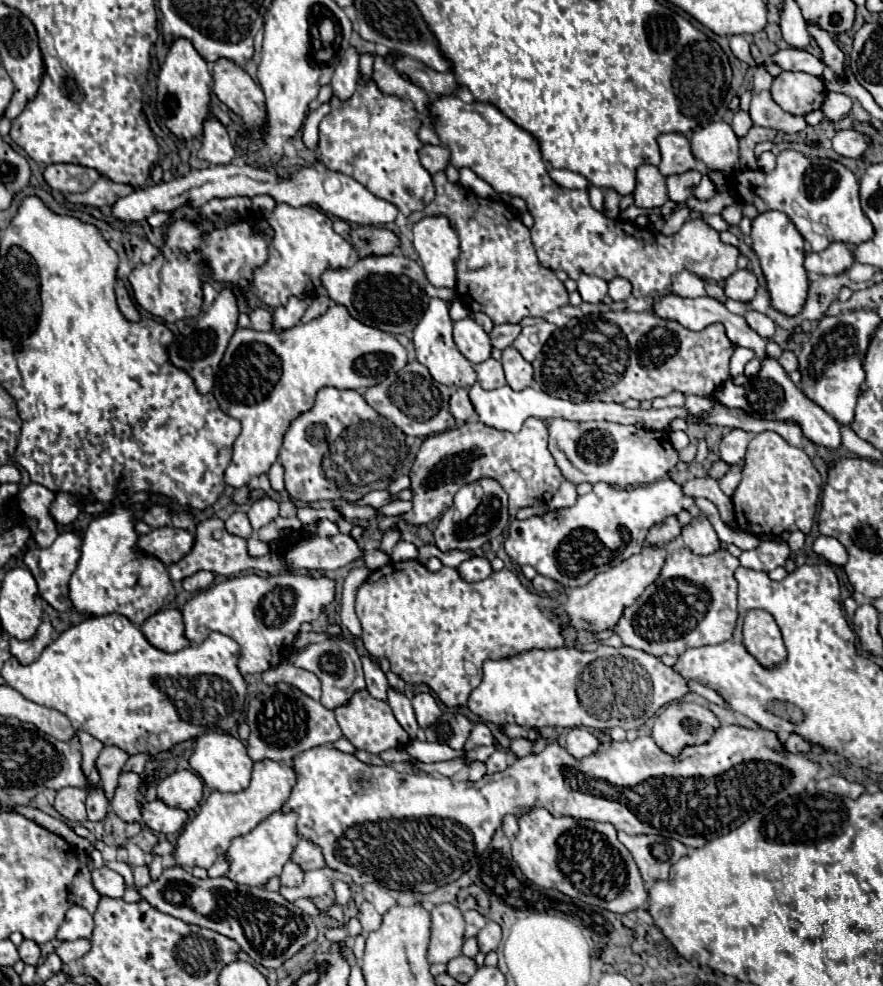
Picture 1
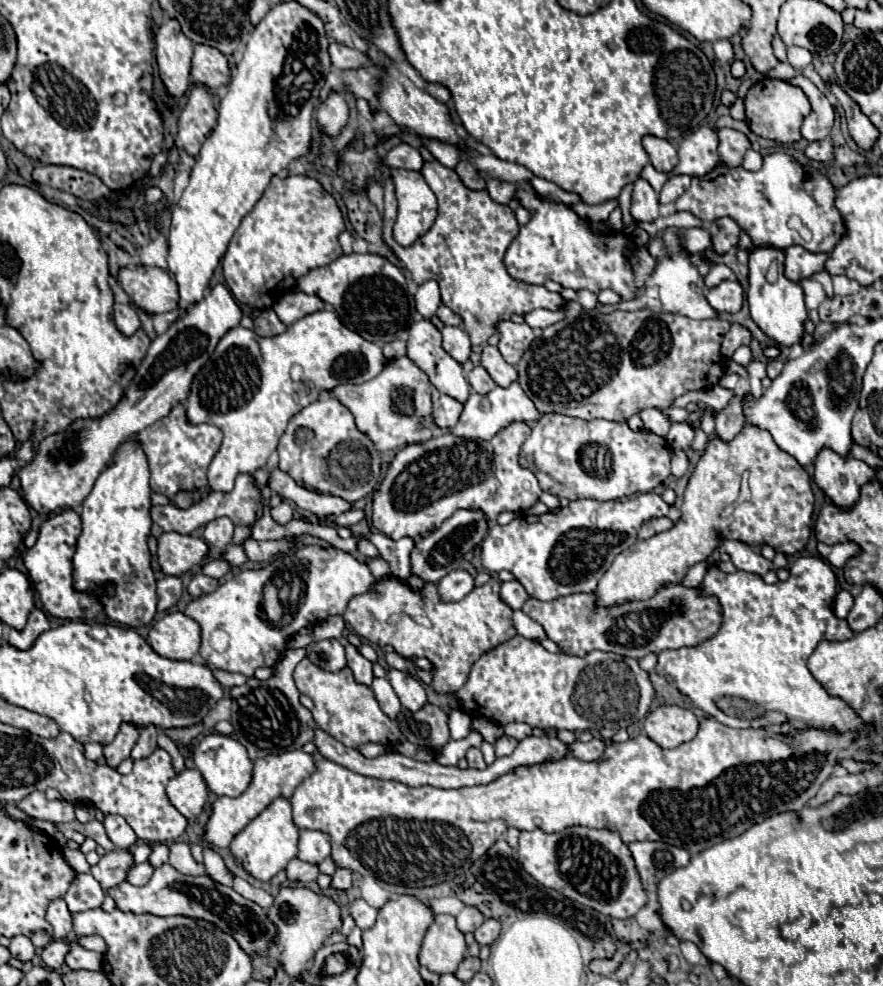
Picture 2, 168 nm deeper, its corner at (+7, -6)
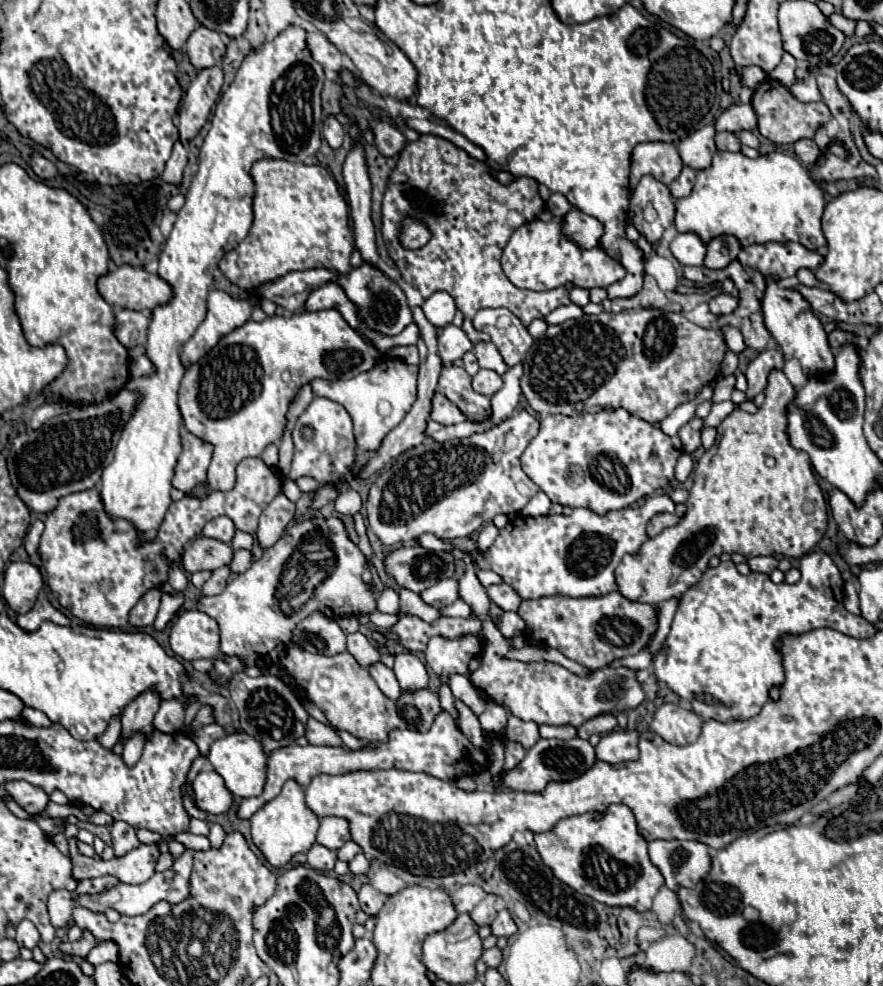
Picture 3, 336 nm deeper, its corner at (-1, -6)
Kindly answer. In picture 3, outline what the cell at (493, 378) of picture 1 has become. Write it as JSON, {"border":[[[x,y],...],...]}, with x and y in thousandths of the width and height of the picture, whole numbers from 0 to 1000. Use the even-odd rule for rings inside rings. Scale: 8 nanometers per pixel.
{"border":[[[544,375],[537,383],[535,383],[535,394],[548,402],[557,402],[569,394],[569,381],[559,375]]]}

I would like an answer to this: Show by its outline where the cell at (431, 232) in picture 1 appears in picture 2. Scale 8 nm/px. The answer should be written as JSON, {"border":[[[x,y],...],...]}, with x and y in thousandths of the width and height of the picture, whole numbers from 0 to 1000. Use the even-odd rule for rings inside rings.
{"border":[[[482,284],[480,288],[476,288],[473,294],[471,294],[471,298],[469,298],[469,304],[471,304],[473,316],[480,323],[492,320],[494,312],[498,310],[498,292],[496,292],[494,284]]]}

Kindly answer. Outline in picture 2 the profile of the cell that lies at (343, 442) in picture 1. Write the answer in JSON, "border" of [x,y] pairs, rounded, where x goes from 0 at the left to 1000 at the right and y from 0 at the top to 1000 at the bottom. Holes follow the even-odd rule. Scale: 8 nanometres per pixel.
{"border":[[[369,402],[369,404],[362,404],[353,410],[349,410],[326,428],[322,440],[317,442],[315,460],[317,460],[315,475],[319,479],[328,481],[337,493],[360,499],[360,501],[385,503],[394,509],[403,509],[412,503],[419,503],[428,493],[426,469],[430,469],[430,458],[426,456],[421,446],[417,446],[417,442],[412,442],[412,438],[408,438],[403,434],[399,418],[394,418],[394,414],[390,414],[390,410],[385,410],[378,402]]]}

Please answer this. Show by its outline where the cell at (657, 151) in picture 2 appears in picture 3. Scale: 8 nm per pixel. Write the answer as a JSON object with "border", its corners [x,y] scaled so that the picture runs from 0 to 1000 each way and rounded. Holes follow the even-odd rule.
{"border":[[[727,144],[713,158],[713,187],[718,189],[727,178],[741,178],[743,183],[759,187],[772,172],[768,152],[754,144]]]}

